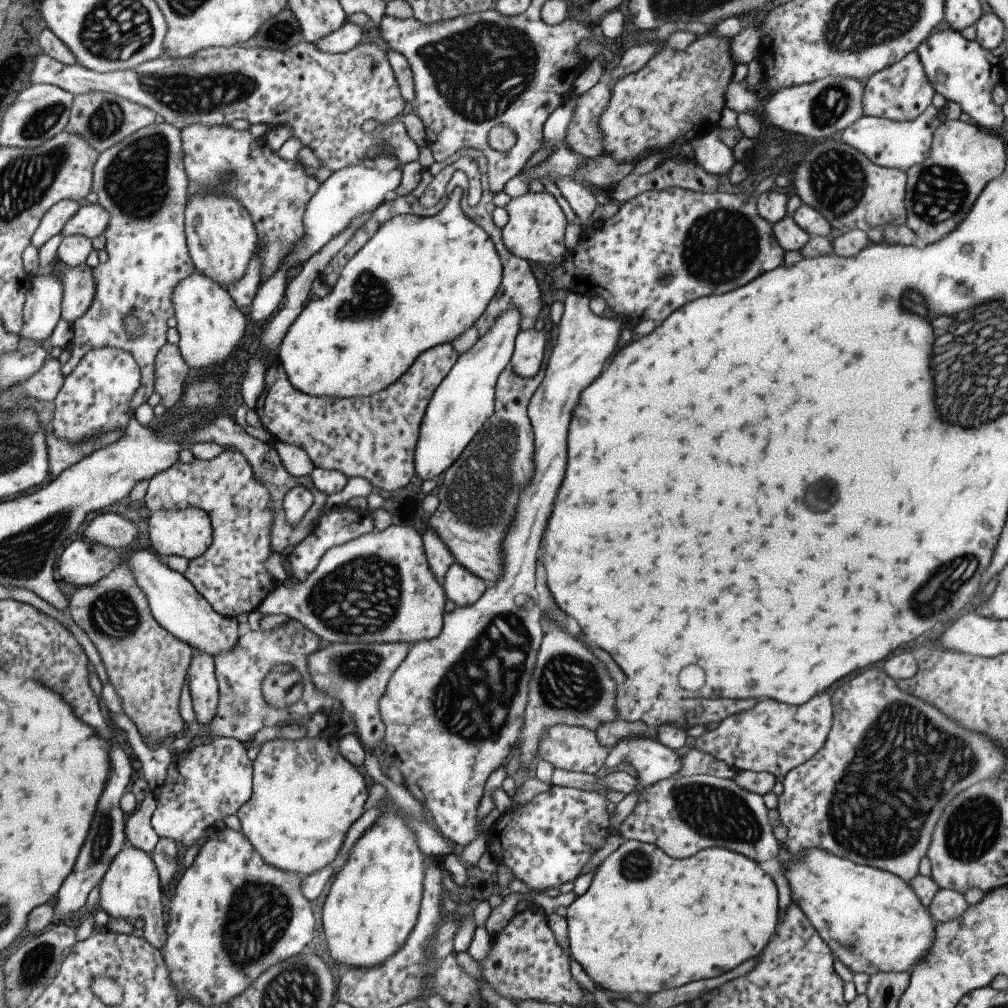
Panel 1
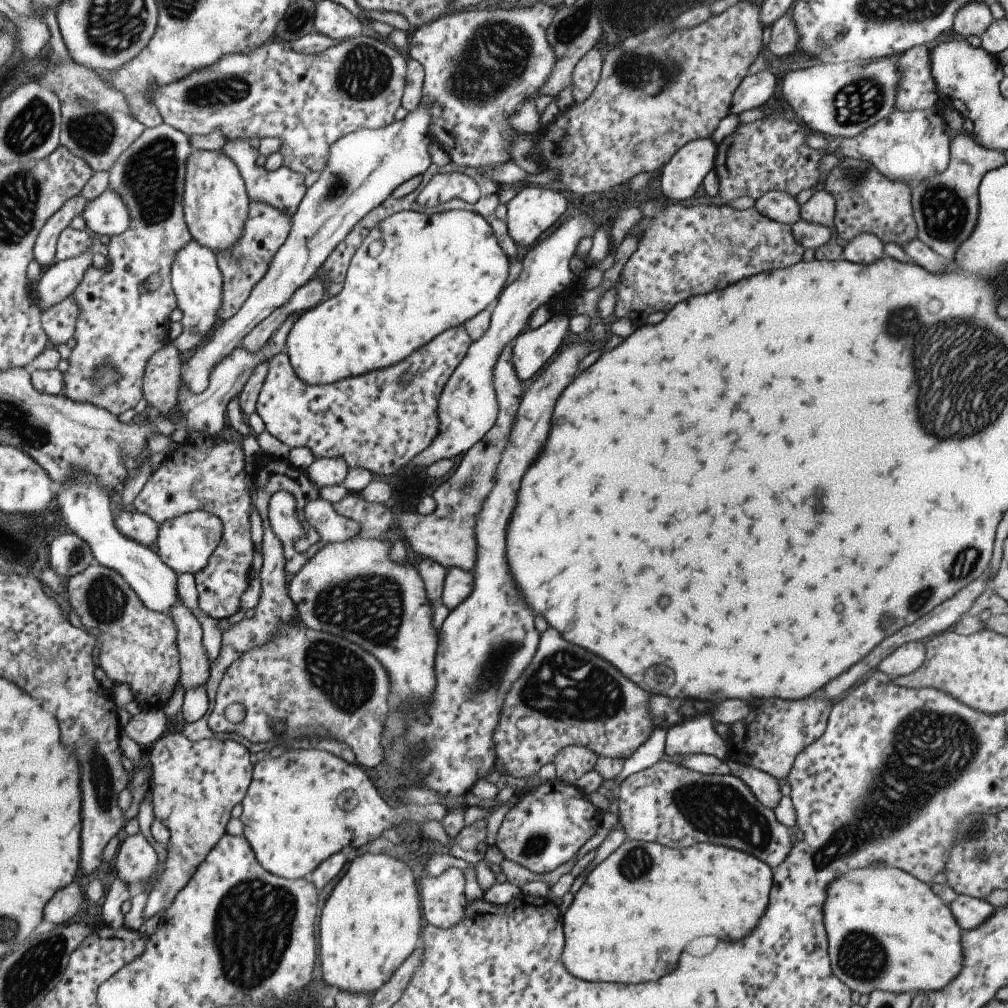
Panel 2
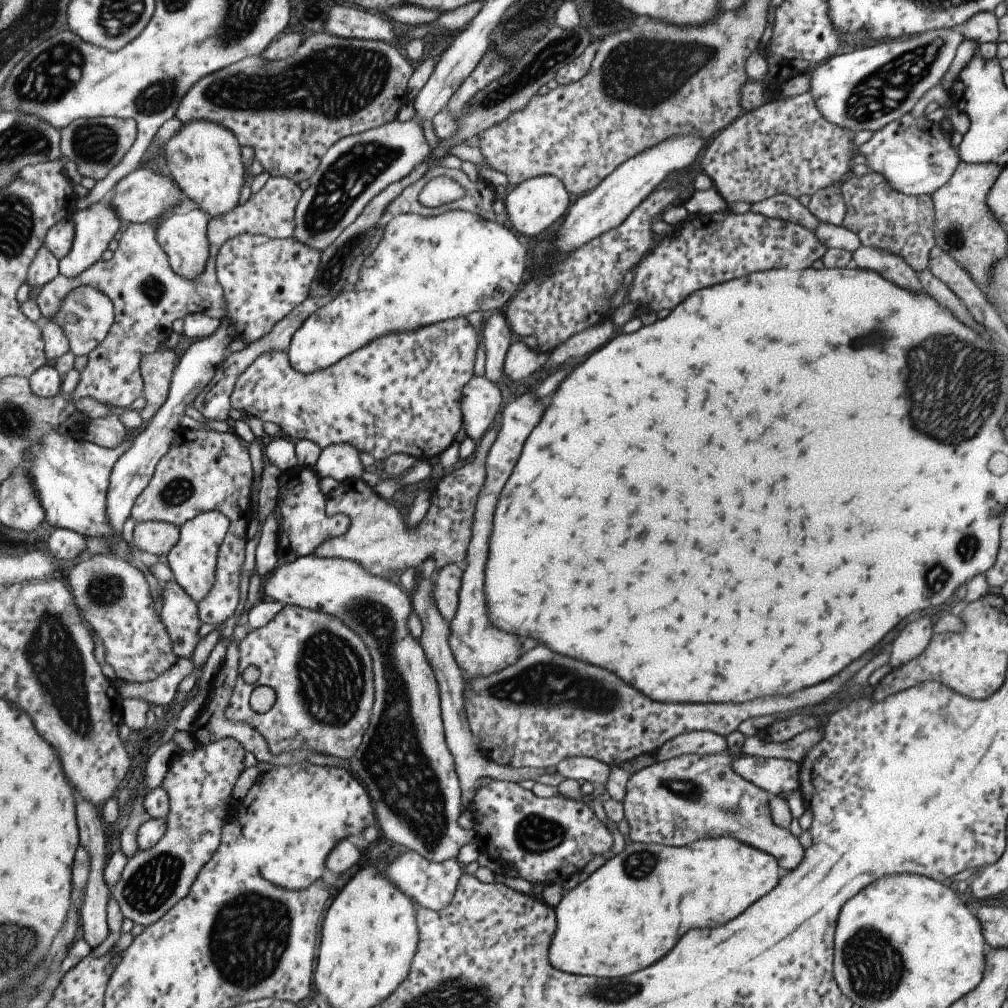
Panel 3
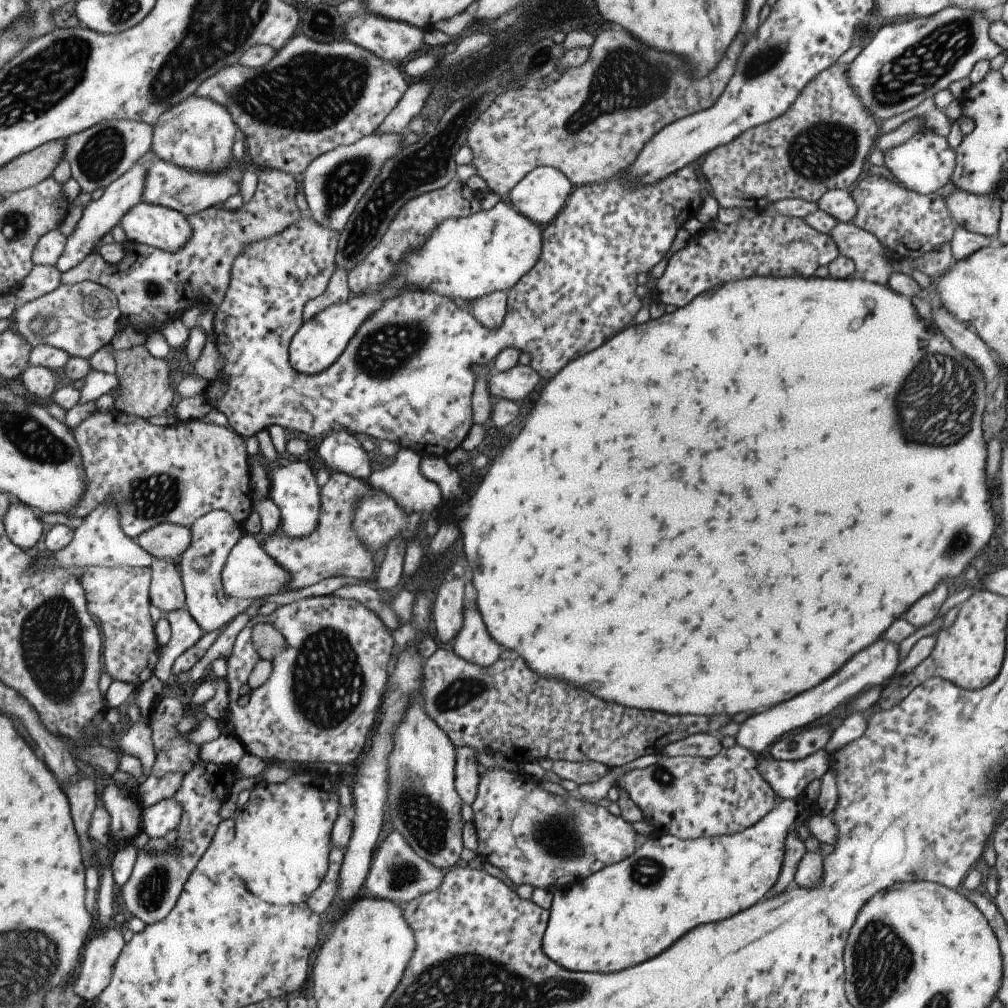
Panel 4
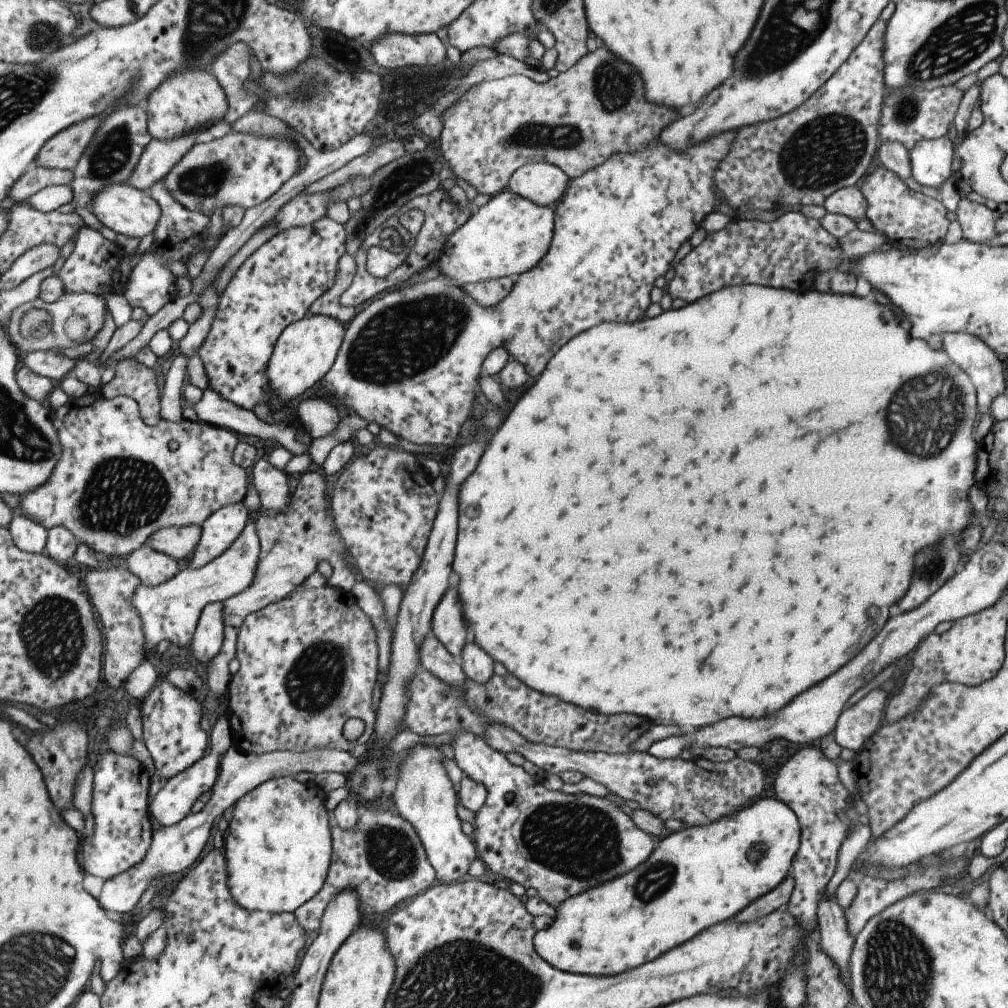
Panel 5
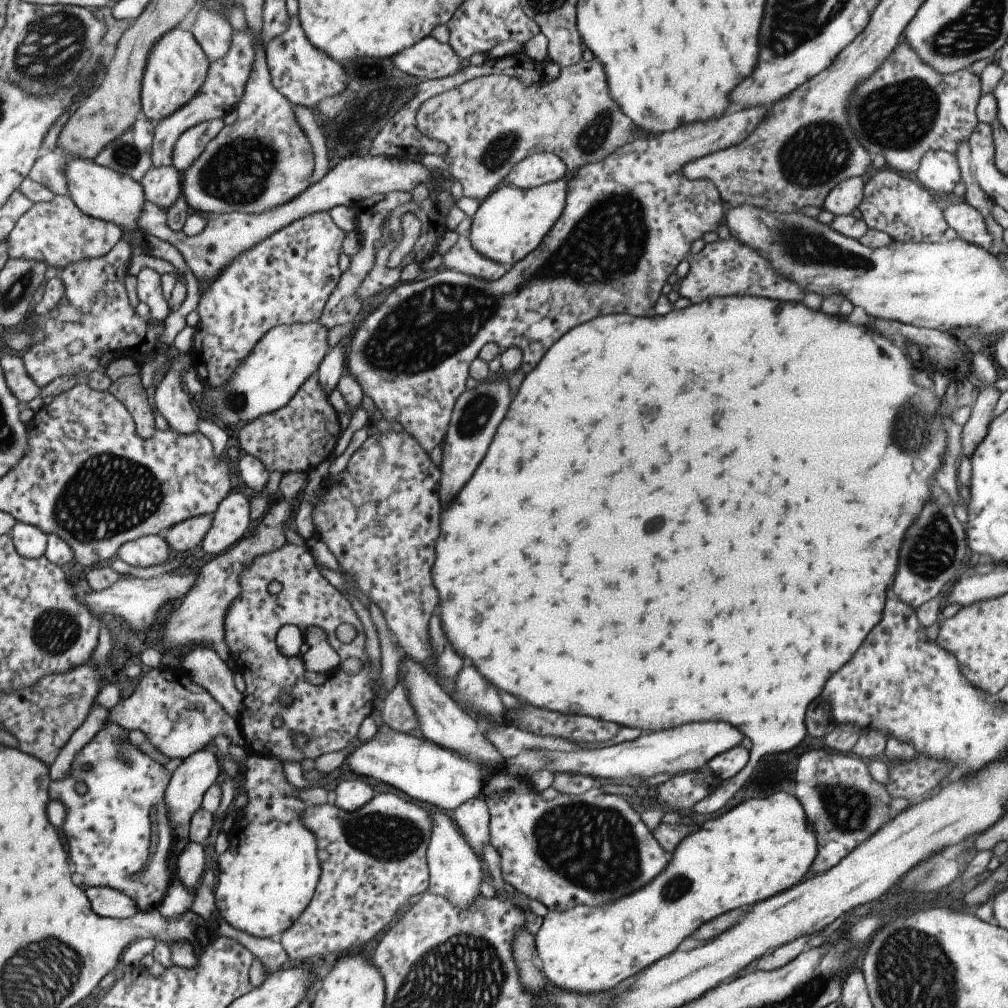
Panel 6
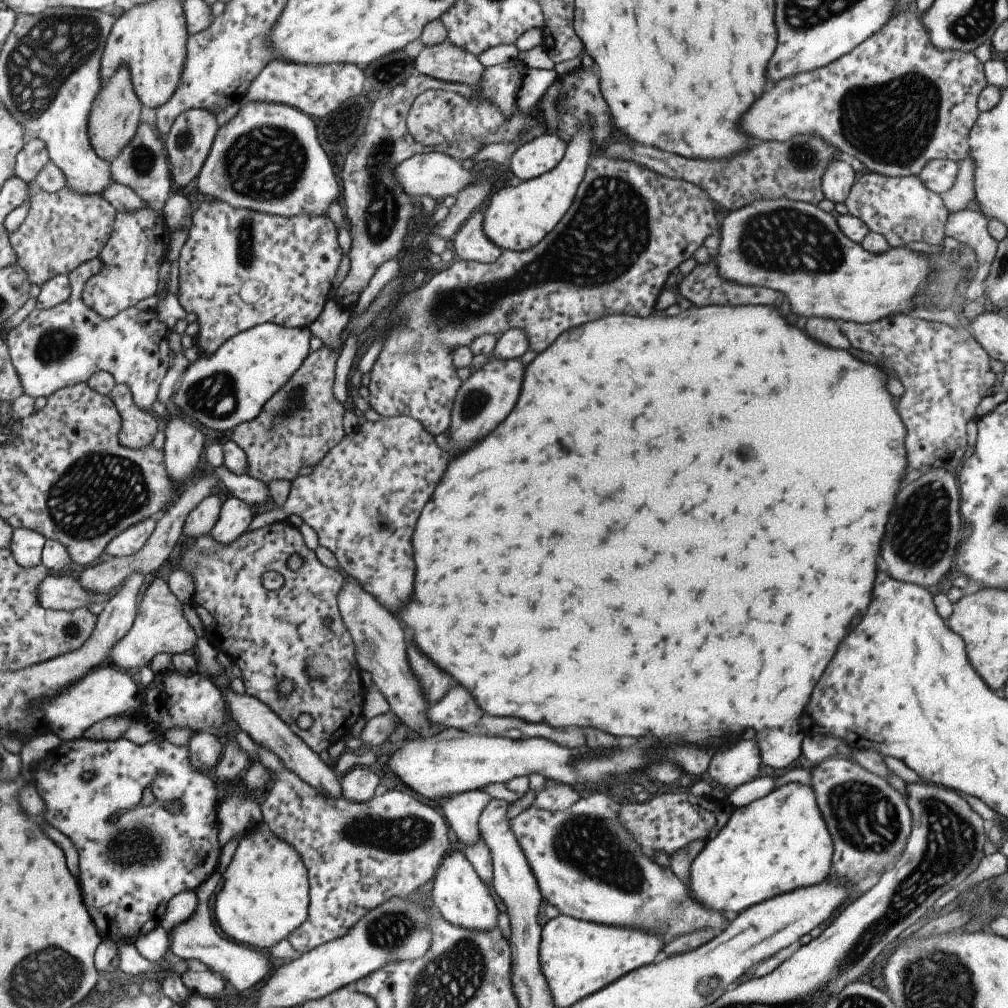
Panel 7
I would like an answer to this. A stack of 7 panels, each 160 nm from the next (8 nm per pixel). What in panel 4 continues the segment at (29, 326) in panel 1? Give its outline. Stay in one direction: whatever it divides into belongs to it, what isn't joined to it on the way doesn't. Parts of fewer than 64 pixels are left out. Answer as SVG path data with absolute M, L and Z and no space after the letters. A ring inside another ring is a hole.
M150 162L135 165L120 179L110 184L101 197L87 204L84 208L84 217L79 221L77 228L75 228L75 232L68 238L65 252L56 264L62 273L69 272L76 266L81 265L100 244L103 244L101 240L103 240L115 226L121 226L122 220L126 217L126 214L143 201L146 172L150 170L149 166L151 166Z

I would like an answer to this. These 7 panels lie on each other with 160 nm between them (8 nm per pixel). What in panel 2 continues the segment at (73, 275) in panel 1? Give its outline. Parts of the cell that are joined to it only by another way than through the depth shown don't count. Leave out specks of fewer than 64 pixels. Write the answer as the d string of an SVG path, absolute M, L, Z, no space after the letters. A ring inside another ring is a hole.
M71 295L51 309L42 311L42 323L51 344L65 344L74 338L82 306Z

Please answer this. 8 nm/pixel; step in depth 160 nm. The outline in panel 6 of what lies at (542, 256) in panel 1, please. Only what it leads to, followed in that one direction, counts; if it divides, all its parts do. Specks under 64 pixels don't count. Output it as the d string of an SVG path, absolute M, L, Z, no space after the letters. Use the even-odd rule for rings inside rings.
M543 151L530 154L515 164L507 173L505 181L516 189L525 190L534 189L567 176L563 161L557 155Z

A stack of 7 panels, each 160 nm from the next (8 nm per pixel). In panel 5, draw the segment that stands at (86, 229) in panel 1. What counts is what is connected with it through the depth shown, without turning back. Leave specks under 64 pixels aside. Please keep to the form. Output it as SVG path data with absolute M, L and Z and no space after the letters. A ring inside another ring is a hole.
M229 132L223 138L217 138L207 144L197 144L166 177L167 186L173 196L188 210L203 212L211 216L216 208L221 210L227 206L243 206L253 208L273 196L286 181L301 168L302 151L288 138L258 136L241 132Z

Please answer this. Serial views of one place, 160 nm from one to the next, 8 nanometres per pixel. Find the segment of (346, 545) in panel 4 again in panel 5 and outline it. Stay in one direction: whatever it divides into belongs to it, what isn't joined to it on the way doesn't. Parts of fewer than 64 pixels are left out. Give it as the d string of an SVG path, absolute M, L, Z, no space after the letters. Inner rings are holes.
M309 470L299 476L297 484L295 484L294 492L292 493L292 504L288 507L288 510L283 515L274 516L256 516L254 519L254 529L257 531L260 546L260 560L259 566L256 566L256 576L254 582L245 593L238 594L237 597L231 597L224 602L226 606L225 617L225 632L223 632L223 646L219 650L219 654L206 662L206 685L208 691L203 699L203 707L207 711L218 711L217 717L220 714L227 715L227 710L221 712L221 694L224 691L228 692L228 688L232 679L232 674L228 671L228 663L237 657L238 649L238 636L241 632L243 623L247 620L248 615L262 609L264 606L271 603L282 601L287 597L296 587L299 587L302 582L311 574L317 570L317 564L319 562L327 562L332 568L331 576L327 580L327 584L334 587L336 590L343 589L349 592L353 583L358 579L358 574L350 561L349 556L345 555L346 548L344 542L336 529L334 518L330 513L329 502L329 490L332 478L328 478L315 470Z

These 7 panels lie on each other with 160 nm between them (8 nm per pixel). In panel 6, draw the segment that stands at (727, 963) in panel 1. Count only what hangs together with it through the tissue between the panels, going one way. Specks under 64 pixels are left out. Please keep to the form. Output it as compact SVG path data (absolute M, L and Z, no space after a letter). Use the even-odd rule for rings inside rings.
M775 791L771 795L764 798L748 798L737 804L729 811L711 818L704 823L699 823L698 829L691 831L685 838L682 838L677 846L670 852L668 861L665 863L663 870L656 874L647 886L634 890L626 895L621 895L614 901L609 901L597 906L577 905L573 908L564 910L562 913L553 913L547 911L546 915L542 918L542 924L534 935L534 952L539 970L546 978L547 982L551 983L554 987L559 987L563 990L575 991L576 993L592 993L595 991L604 991L607 989L618 988L626 980L629 980L635 972L647 968L649 964L657 962L659 958L667 956L669 952L673 952L677 948L677 944L681 944L689 932L695 932L703 922L709 922L713 918L717 918L719 914L725 914L733 908L750 907L756 902L761 902L766 898L779 894L789 887L798 883L803 874L810 870L811 863L814 861L817 854L816 840L812 833L812 826L808 824L806 814L803 812L802 806L795 795L786 791Z

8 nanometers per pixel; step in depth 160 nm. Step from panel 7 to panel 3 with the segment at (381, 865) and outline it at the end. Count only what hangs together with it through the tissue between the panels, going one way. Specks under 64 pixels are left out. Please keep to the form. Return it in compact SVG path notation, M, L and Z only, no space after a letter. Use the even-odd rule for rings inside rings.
M408 851L391 861L381 874L402 890L417 907L438 911L451 902L461 873L463 872L455 858L434 863L420 857L416 852Z

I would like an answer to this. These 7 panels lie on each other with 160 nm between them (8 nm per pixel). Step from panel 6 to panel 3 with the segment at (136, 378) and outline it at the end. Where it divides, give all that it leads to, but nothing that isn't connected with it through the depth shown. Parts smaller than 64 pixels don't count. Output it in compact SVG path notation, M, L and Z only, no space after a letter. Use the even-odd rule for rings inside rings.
M171 349L149 353L142 358L143 396L147 402L140 413L143 420L149 422L169 398L176 366L177 354Z

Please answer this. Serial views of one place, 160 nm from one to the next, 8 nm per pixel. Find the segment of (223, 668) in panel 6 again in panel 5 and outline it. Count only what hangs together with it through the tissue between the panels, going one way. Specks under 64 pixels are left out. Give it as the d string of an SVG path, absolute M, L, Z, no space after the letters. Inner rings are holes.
M223 601L207 605L203 609L198 622L198 632L191 646L193 655L200 661L206 670L206 662L213 660L221 646L223 646L223 632L225 632L226 606Z

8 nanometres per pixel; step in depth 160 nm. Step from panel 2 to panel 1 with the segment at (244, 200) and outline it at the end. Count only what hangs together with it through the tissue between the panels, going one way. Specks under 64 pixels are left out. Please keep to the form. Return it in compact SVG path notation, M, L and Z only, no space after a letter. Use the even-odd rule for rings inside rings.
M201 193L186 204L186 235L196 270L224 289L246 277L248 265L259 242L247 209L230 195Z

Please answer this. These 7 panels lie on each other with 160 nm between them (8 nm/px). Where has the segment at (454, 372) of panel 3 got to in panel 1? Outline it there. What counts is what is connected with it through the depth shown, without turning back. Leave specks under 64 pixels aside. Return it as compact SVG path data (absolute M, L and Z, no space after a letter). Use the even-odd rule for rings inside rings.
M451 343L437 345L423 351L395 382L383 390L366 397L348 399L306 395L293 386L277 360L266 368L264 385L253 409L256 409L262 427L268 430L273 438L302 448L313 466L339 471L347 477L364 478L371 486L390 493L407 486L409 478L414 474L412 454L422 416L431 395L448 374L458 355L459 351L455 350Z

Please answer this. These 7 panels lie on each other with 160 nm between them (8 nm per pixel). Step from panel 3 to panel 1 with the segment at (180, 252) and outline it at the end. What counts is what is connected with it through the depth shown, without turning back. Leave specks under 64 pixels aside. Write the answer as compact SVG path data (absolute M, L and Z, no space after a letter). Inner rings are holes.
M197 270L175 290L174 305L180 336L178 345L185 362L195 370L213 370L227 362L235 354L245 332L251 330L252 318L247 318L237 308L232 294Z

